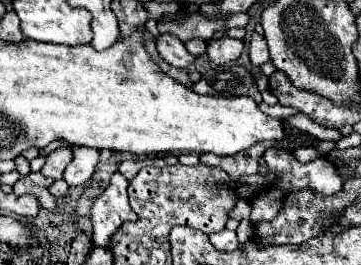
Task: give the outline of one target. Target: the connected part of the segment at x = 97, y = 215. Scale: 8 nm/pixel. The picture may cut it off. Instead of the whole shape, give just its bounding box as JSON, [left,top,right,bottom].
[91,173,137,249]

